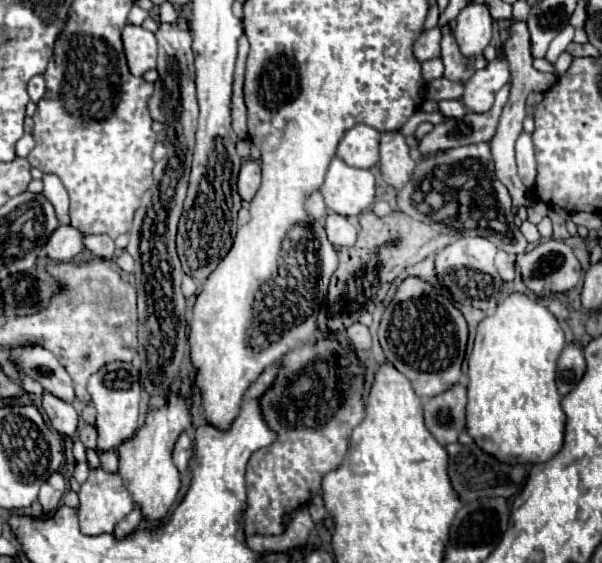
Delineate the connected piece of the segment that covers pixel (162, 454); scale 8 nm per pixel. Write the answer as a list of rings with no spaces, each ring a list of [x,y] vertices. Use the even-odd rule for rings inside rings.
[[[173,389],[169,393],[165,405],[159,409],[149,409],[141,429],[131,439],[123,441],[117,447],[117,451],[119,451],[119,475],[121,475],[123,483],[127,485],[127,491],[131,493],[133,501],[143,507],[143,515],[149,521],[163,519],[177,499],[181,479],[179,479],[177,467],[173,465],[171,453],[173,453],[173,445],[175,445],[177,437],[191,423],[191,417],[189,417],[191,403],[193,403],[191,397]]]

